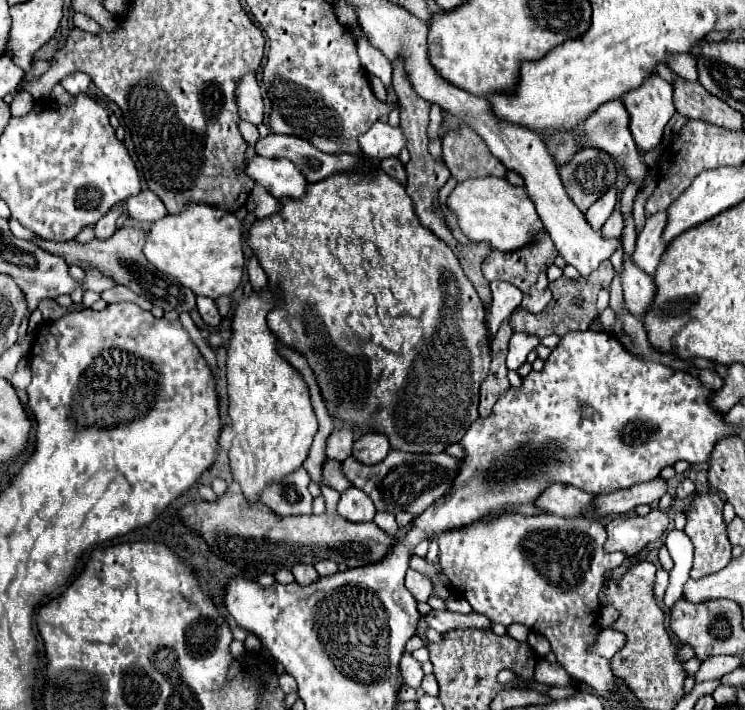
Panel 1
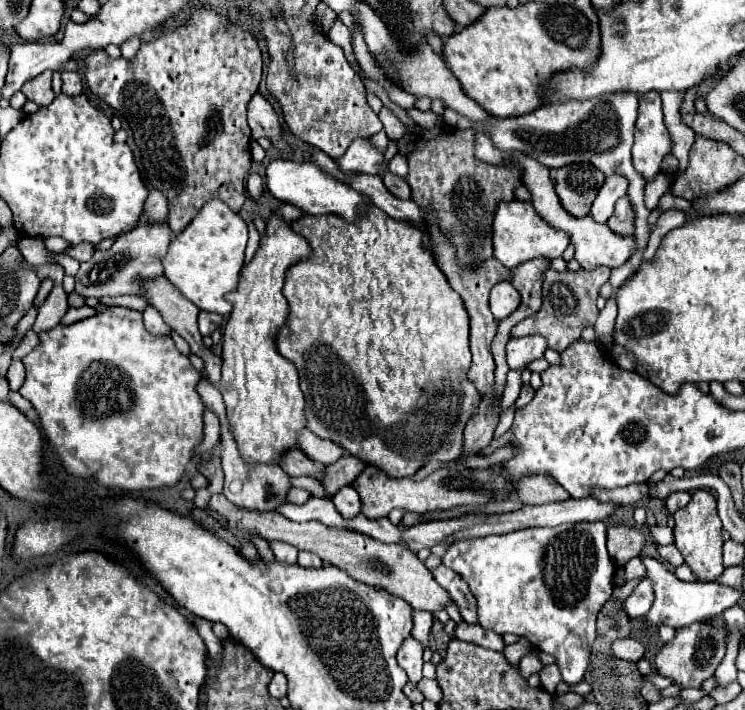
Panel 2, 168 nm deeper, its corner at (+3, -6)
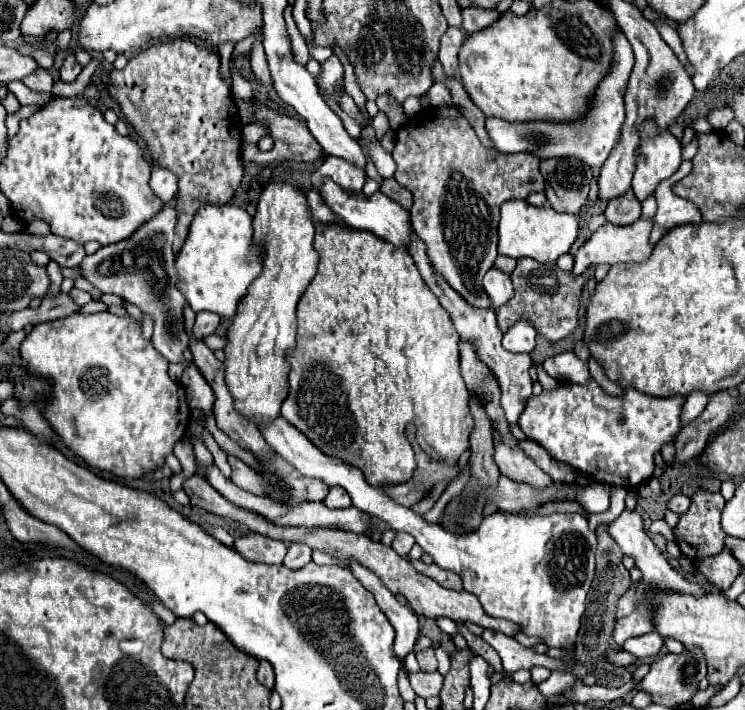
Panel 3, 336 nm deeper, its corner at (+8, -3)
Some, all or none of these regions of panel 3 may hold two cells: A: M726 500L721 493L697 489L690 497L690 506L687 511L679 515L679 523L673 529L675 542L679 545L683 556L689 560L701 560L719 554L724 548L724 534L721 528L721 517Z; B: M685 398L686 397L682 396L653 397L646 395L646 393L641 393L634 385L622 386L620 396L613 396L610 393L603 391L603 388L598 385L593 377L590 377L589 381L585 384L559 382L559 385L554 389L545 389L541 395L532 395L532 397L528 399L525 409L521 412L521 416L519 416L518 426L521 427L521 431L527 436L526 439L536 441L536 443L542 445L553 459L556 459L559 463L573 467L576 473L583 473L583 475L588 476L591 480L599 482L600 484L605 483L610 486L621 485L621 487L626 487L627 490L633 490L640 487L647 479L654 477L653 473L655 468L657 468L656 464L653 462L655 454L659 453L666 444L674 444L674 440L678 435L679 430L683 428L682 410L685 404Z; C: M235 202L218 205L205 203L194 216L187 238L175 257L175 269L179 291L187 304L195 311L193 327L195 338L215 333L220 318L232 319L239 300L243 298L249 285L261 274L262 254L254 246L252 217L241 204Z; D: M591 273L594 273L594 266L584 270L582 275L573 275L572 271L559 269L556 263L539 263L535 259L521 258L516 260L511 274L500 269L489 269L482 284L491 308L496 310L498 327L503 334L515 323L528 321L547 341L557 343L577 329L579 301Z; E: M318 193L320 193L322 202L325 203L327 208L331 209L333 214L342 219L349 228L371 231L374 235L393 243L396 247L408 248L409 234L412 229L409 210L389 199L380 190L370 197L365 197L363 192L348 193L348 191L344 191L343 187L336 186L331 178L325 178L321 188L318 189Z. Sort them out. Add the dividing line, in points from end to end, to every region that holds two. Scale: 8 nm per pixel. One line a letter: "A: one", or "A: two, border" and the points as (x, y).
A: one
B: one
C: two, border (195, 313), (208, 310), (220, 317)
D: two, border (510, 274), (513, 294), (508, 301), (496, 310)
E: one

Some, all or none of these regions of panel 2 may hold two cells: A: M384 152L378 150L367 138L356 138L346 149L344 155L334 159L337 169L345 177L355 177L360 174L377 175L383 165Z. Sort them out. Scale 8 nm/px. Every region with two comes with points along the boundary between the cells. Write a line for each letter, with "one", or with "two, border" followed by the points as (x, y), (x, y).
A: one

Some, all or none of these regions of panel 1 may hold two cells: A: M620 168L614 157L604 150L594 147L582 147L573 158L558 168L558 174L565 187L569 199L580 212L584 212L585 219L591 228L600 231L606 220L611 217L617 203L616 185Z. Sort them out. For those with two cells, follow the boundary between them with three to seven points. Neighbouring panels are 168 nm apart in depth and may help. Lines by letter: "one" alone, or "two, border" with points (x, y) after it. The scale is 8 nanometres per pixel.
A: two, border (615, 187), (611, 187), (601, 195), (584, 213)

